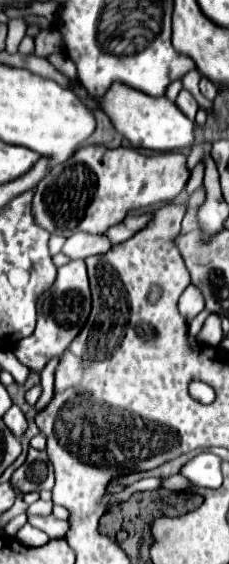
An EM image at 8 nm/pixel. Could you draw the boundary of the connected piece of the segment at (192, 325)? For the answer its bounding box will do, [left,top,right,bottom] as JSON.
[188,309,211,336]

